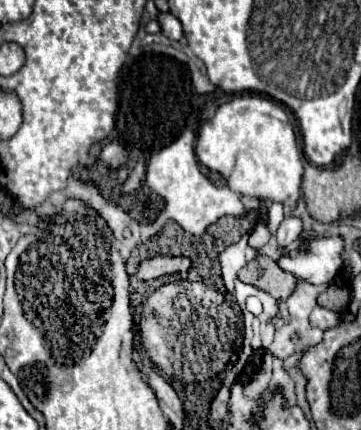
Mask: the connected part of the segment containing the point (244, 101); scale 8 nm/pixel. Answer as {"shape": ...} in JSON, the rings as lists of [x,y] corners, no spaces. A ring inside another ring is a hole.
{"shape":[[[247,92],[222,103],[214,117],[202,125],[196,155],[202,165],[218,171],[236,193],[280,201],[290,207],[300,197],[302,153],[284,106],[270,97]]]}

